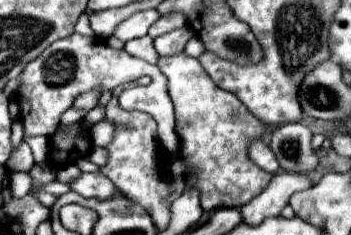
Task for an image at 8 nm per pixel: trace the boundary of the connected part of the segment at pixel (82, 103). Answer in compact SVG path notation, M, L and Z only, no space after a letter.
M91 91L91 93L87 93L87 95L81 95L81 97L75 99L73 107L75 107L75 109L83 109L83 111L91 111L91 109L97 105L99 95L101 95L99 91Z

